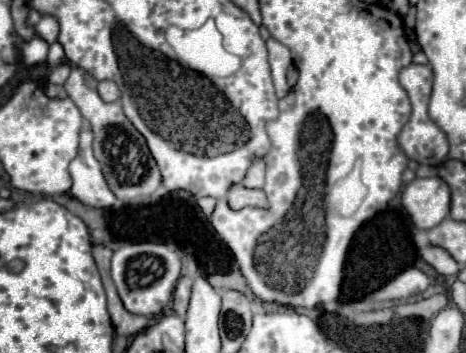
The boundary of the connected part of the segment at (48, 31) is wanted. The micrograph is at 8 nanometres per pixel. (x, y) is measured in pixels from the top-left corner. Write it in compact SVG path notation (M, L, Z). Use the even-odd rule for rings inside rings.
M43 16L41 22L35 26L35 34L39 38L43 38L47 44L53 44L57 40L57 34L59 34L59 24L55 18L51 16Z

